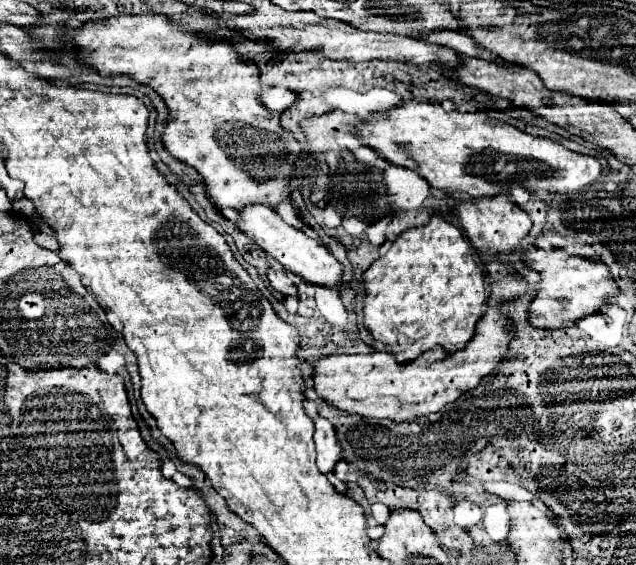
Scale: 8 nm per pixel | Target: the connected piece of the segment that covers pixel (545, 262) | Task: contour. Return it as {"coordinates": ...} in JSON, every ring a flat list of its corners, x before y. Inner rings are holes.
{"coordinates":[[531,249,525,251,523,261,529,269,541,275,541,281,537,283,537,295,529,307,529,323,533,327,559,329,563,325,575,325,579,319,597,313,603,303,611,301,619,293,619,287,615,285,607,265,577,255,567,255,563,249]]}

